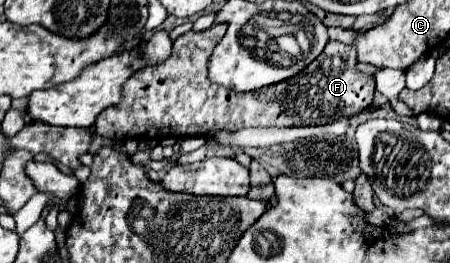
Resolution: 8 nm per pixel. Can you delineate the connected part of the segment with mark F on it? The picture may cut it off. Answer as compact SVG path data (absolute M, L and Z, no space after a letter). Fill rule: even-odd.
M214 25L206 31L178 37L168 61L156 67L136 71L122 87L122 101L102 111L96 119L96 133L112 139L164 139L206 135L210 129L238 131L246 127L294 127L326 125L340 117L350 117L366 109L374 99L374 77L358 71L354 45L328 41L326 49L302 73L288 81L252 91L234 93L208 79L208 61L214 45L224 37L226 25Z

